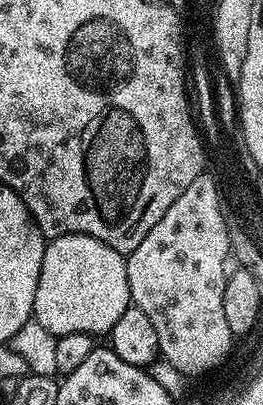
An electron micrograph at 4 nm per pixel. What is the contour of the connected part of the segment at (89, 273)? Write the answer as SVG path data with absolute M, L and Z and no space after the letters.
M57 236L48 243L37 282L33 319L52 337L82 332L96 338L102 337L102 332L103 335L110 333L111 328L117 326L117 318L121 318L129 307L132 307L132 302L124 253L105 246L105 242L92 236Z

